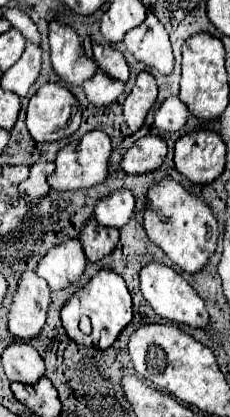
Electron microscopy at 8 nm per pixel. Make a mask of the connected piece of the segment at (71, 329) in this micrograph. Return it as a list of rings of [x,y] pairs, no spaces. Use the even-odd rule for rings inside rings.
[[[102,269],[98,271],[90,283],[80,289],[78,293],[74,293],[74,297],[68,301],[66,307],[62,307],[62,325],[68,333],[68,337],[82,347],[96,347],[96,349],[108,349],[118,335],[122,333],[122,329],[132,321],[132,297],[126,289],[126,283],[122,277],[118,277],[118,273]],[[86,315],[92,321],[92,335],[84,335],[78,327],[80,317]]]

